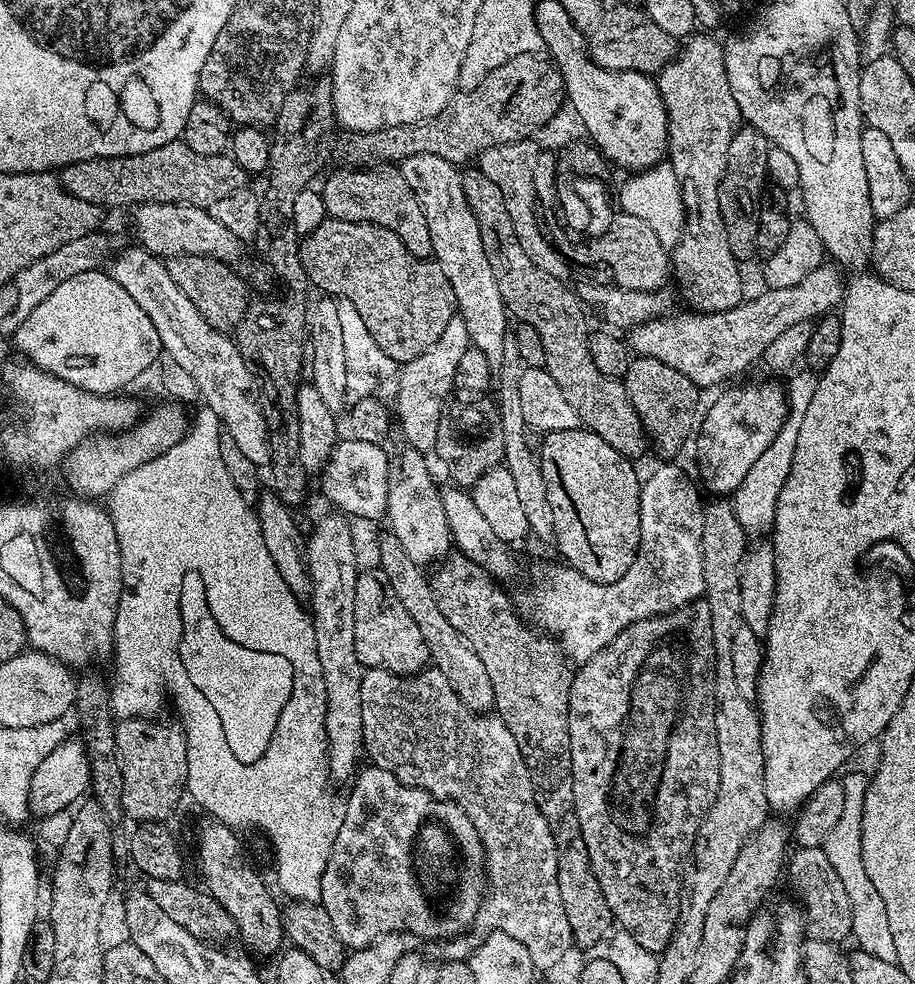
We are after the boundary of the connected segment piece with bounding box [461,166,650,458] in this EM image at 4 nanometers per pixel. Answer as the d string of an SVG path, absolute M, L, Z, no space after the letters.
M472 166L467 171L461 175L462 194L466 194L466 202L470 202L470 210L474 212L474 222L478 222L482 250L486 250L486 262L490 262L490 270L494 270L494 282L498 282L498 294L502 294L509 317L538 330L542 347L546 350L543 368L554 382L558 382L562 395L578 413L581 425L598 434L598 438L610 442L614 450L626 457L642 455L650 448L649 433L634 406L630 406L630 398L626 398L623 379L606 378L606 374L601 374L598 366L594 366L594 358L590 358L588 349L590 331L588 320L584 317L586 308L579 295L573 289L571 292L565 281L554 278L554 274L546 274L546 270L530 262L526 250L522 250L518 243L518 234L514 234L506 201L502 199L498 186L490 182L479 167Z

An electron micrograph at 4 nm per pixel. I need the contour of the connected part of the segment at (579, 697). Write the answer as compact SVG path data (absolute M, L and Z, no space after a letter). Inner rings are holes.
M697 602L695 604L682 606L673 612L665 612L658 616L652 616L648 620L634 622L629 628L624 628L622 634L618 634L618 638L614 638L614 642L609 648L603 648L601 652L594 654L594 658L590 658L584 665L581 665L571 677L572 685L570 686L570 702L568 703L568 725L570 726L570 762L572 763L572 777L574 778L574 810L578 814L578 826L582 826L582 838L586 842L586 850L590 854L590 866L594 870L594 878L598 878L598 886L602 886L602 894L606 894L606 906L610 906L615 923L619 925L623 931L630 933L643 948L657 954L663 952L664 947L672 941L672 935L676 929L678 914L680 913L680 891L683 890L686 879L685 863L691 861L692 848L696 845L698 830L702 826L702 822L706 818L706 814L718 794L718 786L720 785L718 738L714 730L714 718L716 717L716 695L714 694L714 686L716 685L716 679L714 678L715 669L716 651L714 650L714 626L710 618L710 610L708 609L707 603Z

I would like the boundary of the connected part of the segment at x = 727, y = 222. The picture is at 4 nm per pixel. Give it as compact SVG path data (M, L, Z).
M741 126L736 129L734 138L730 142L730 154L728 155L728 169L718 186L718 206L722 210L722 222L726 226L726 242L730 242L730 254L734 254L737 262L745 262L752 255L757 255L758 249L758 222L756 213L758 203L756 199L760 196L760 187L766 184L765 177L768 174L768 139L763 136L757 128L751 126Z

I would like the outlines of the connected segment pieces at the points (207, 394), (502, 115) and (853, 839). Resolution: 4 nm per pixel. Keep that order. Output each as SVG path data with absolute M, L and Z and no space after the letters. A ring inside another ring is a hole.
M139 246L119 252L107 265L108 277L118 282L118 286L122 286L138 306L142 306L146 318L154 322L154 330L158 330L161 349L174 358L174 362L179 362L194 382L198 382L203 407L218 414L223 431L234 438L238 450L242 450L242 454L257 466L267 465L272 458L268 449L268 427L256 399L252 376L246 370L246 362L242 362L235 339L210 326L210 322L198 314L198 306L190 302L190 298L186 298L184 291L174 283L174 278L170 278L168 265L161 257Z
M523 52L502 62L502 66L488 72L486 78L478 82L478 86L457 91L450 102L446 102L446 106L442 106L442 110L429 120L419 120L416 124L397 124L395 128L379 128L377 132L345 131L344 137L332 144L332 156L337 160L335 163L345 168L375 168L379 164L399 165L401 160L414 154L436 154L438 158L446 158L446 162L464 166L469 163L467 160L471 156L472 159L479 157L488 148L535 137L535 132L546 127L559 114L560 107L566 104L564 79L559 68L551 59L540 58L531 52Z
M860 772L843 777L845 809L837 826L826 835L822 847L826 858L830 858L830 866L834 866L838 878L842 878L842 886L850 897L850 911L854 913L851 939L856 940L855 947L866 954L874 954L874 958L882 958L882 962L895 964L898 953L894 946L894 934L890 934L890 922L886 922L886 906L878 890L874 890L874 882L870 882L866 875L866 862L862 862L862 810L868 782L869 777Z

